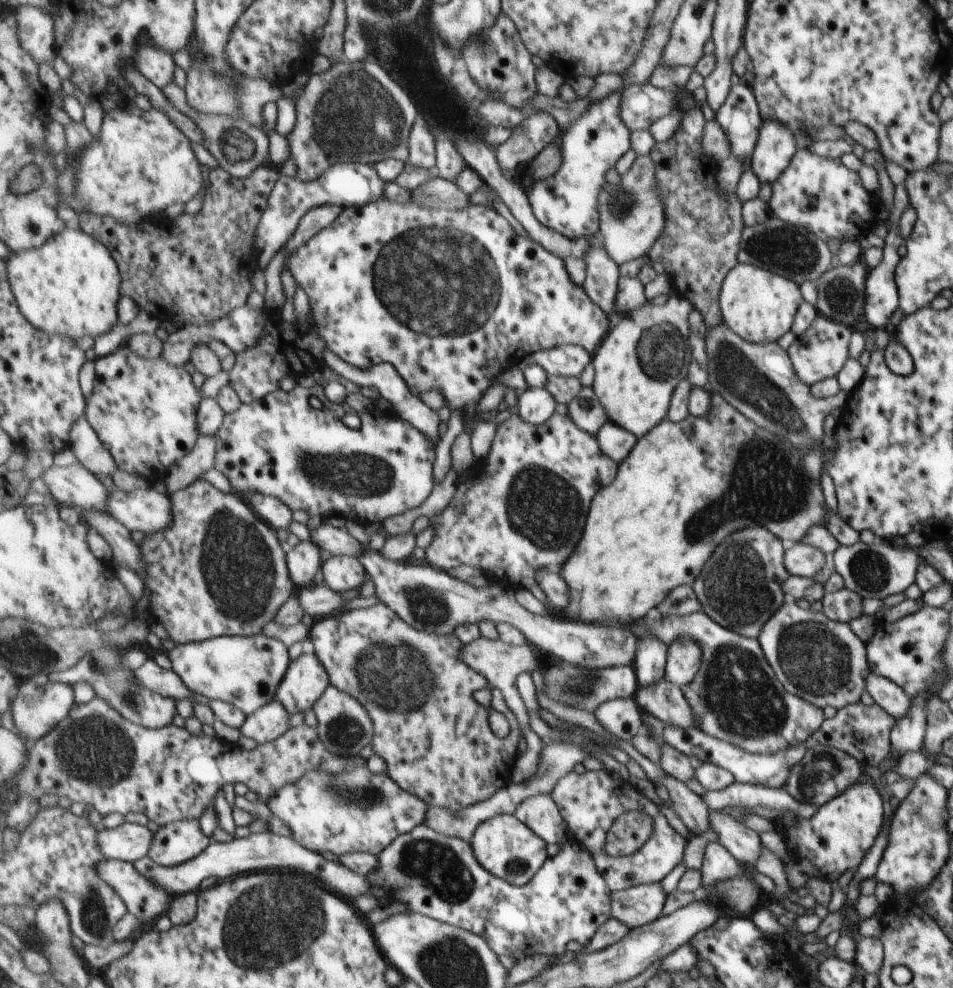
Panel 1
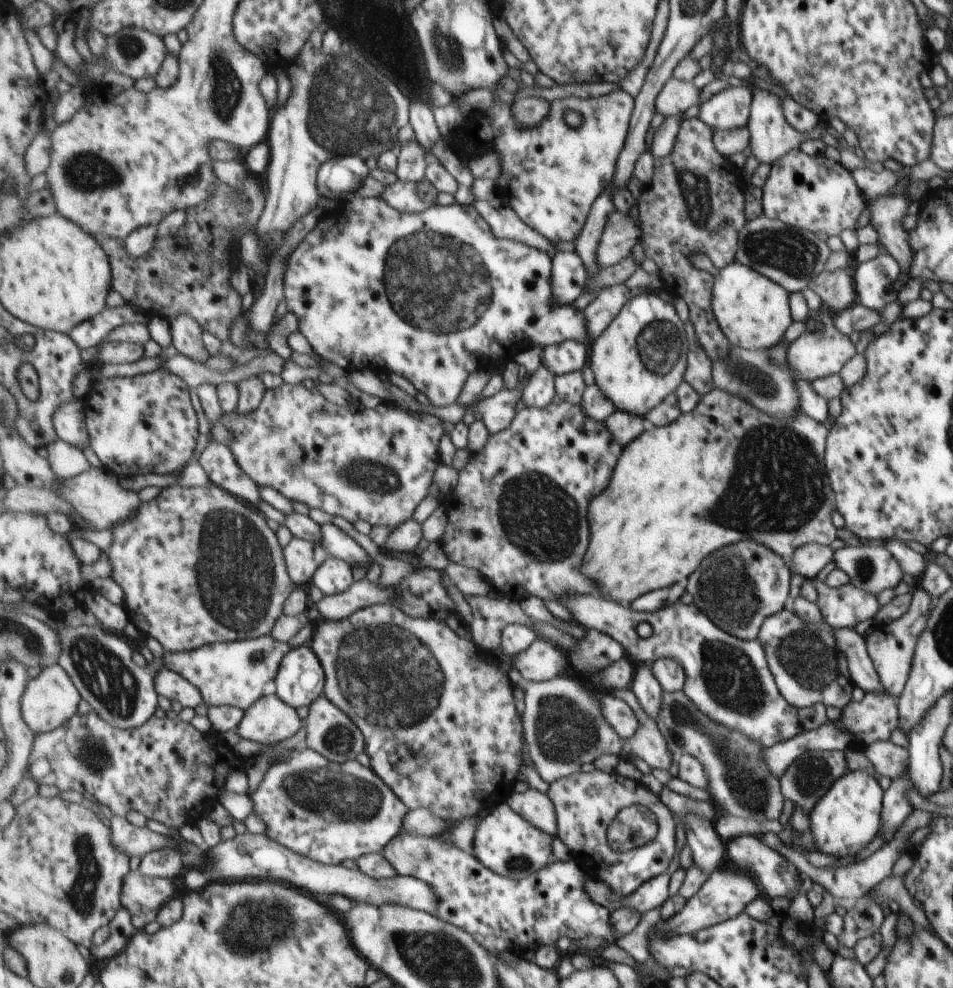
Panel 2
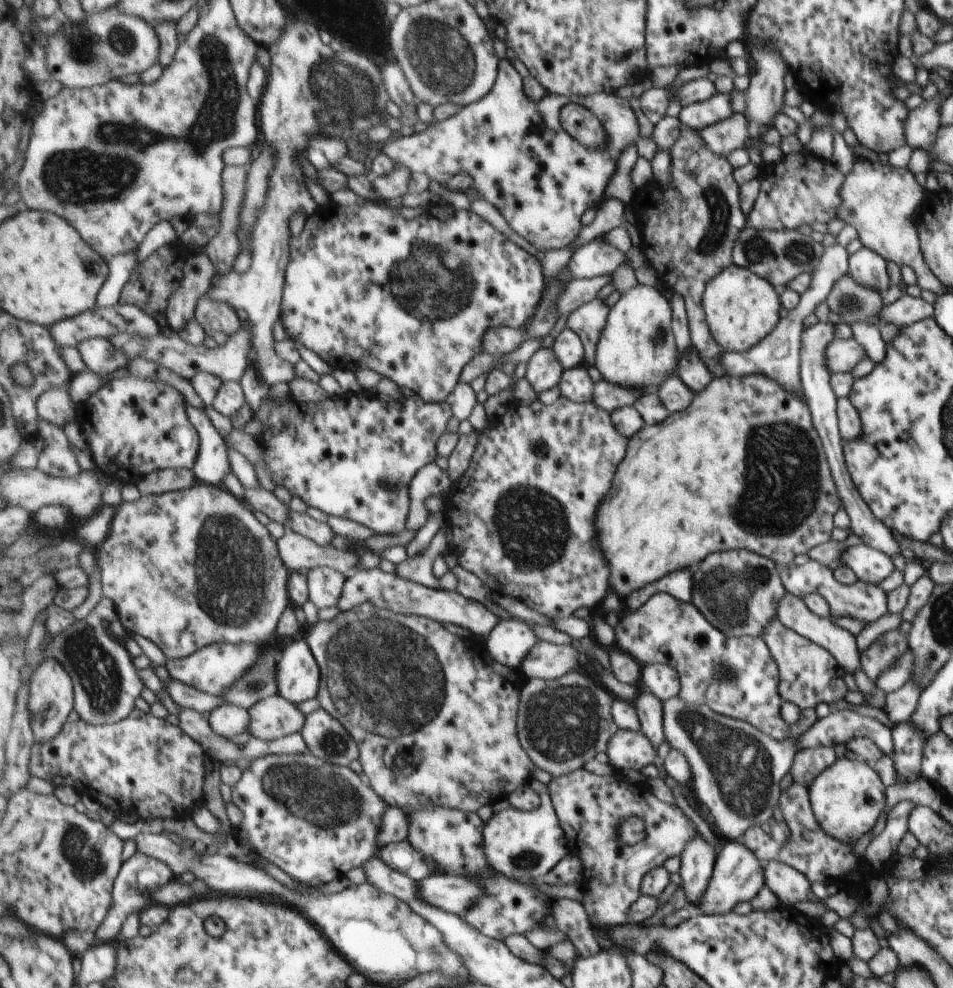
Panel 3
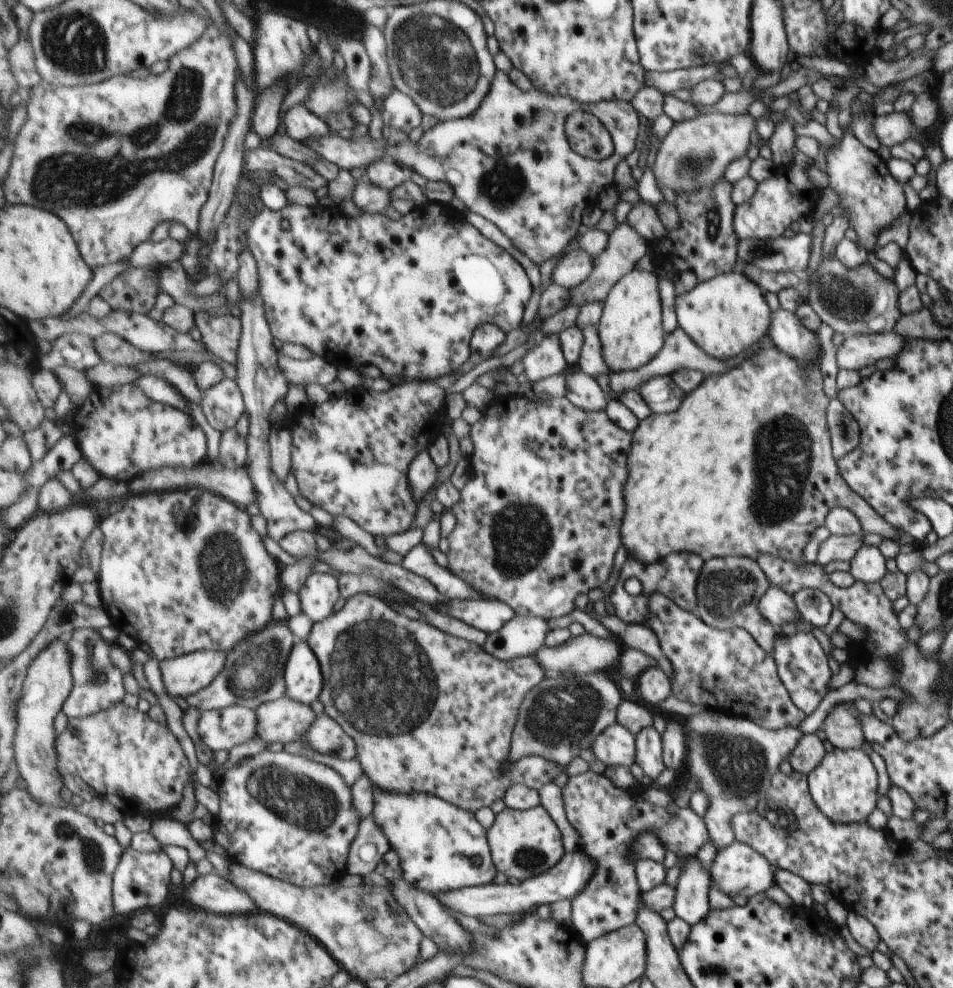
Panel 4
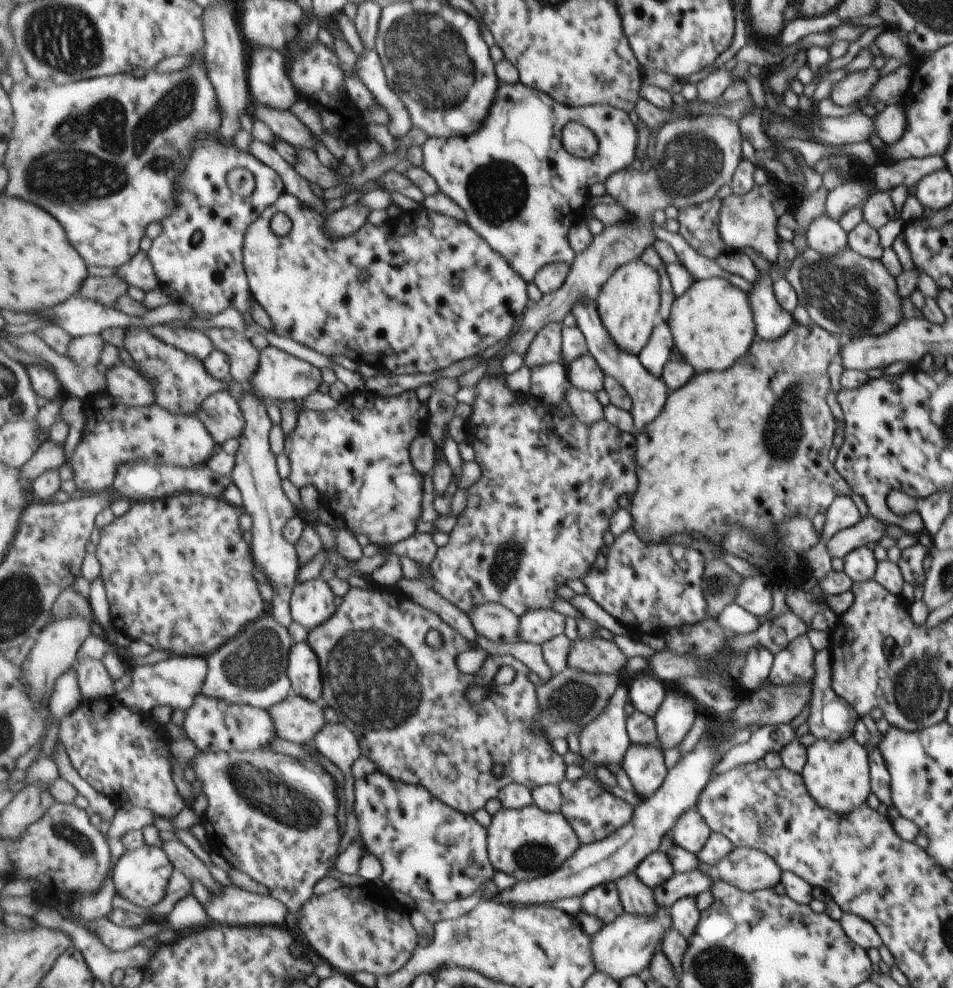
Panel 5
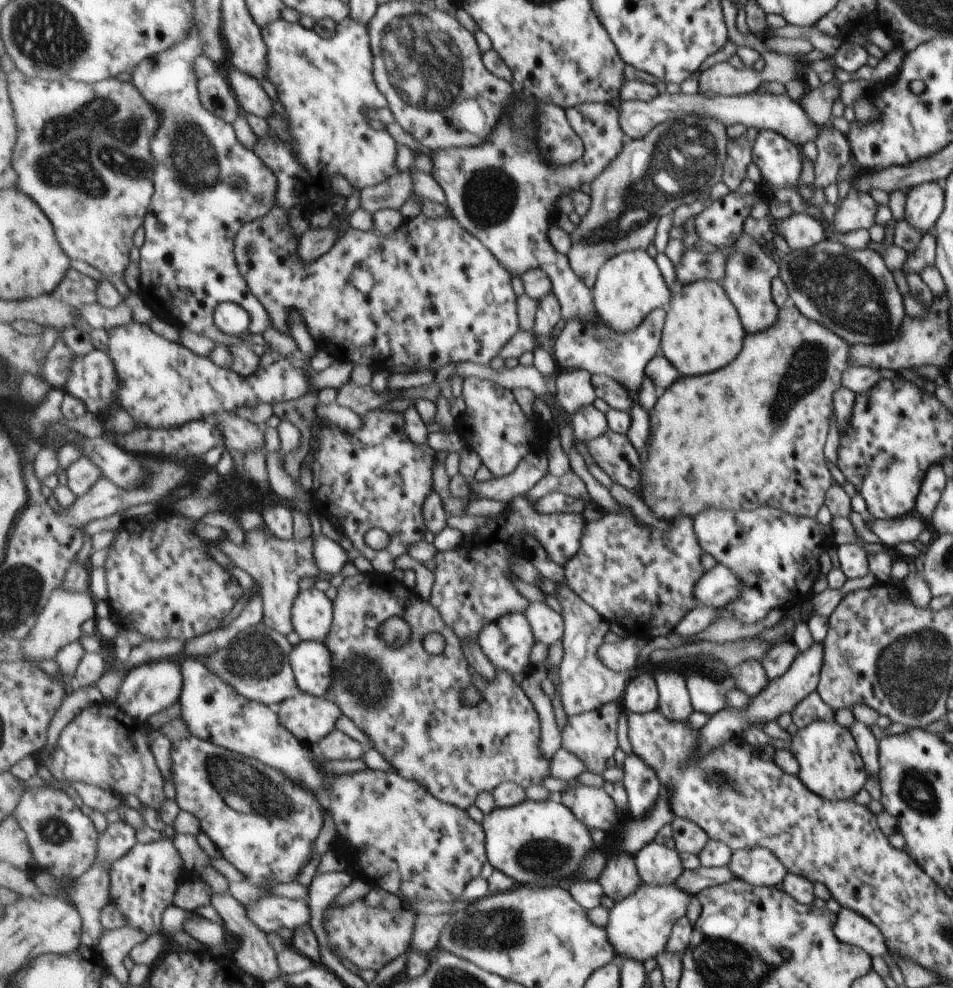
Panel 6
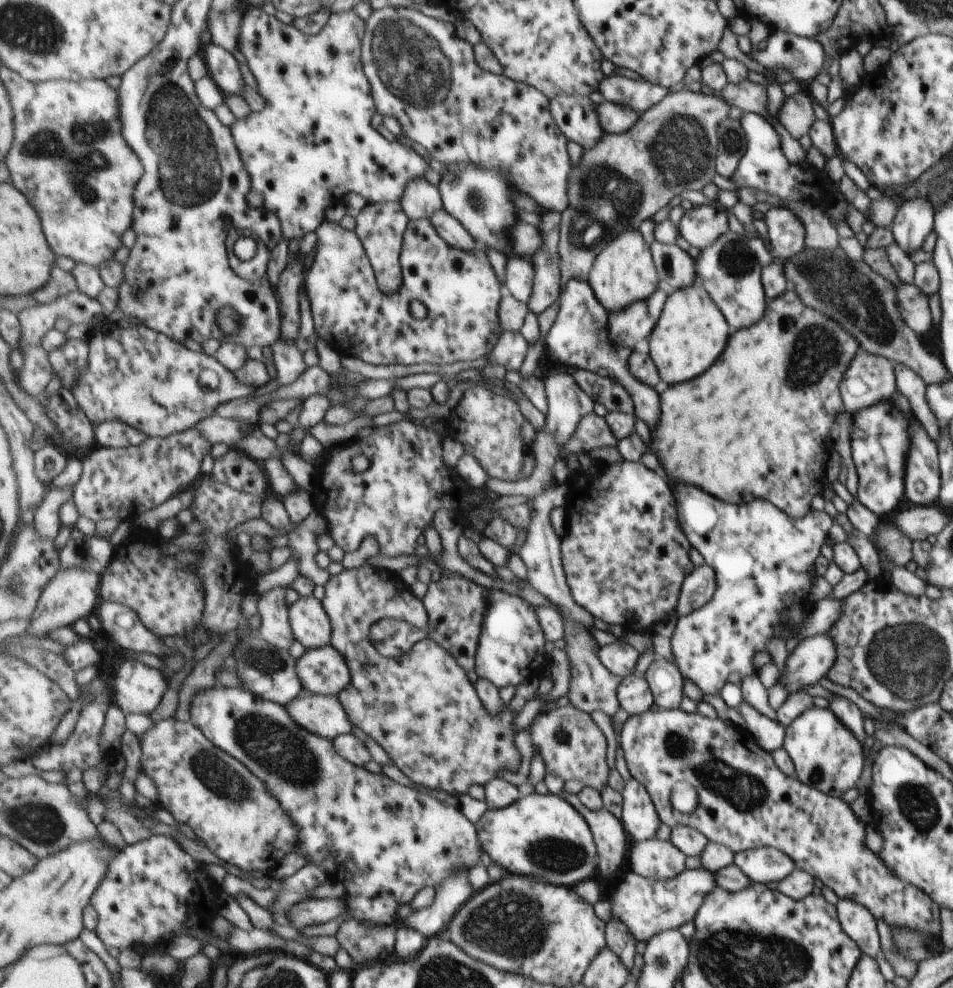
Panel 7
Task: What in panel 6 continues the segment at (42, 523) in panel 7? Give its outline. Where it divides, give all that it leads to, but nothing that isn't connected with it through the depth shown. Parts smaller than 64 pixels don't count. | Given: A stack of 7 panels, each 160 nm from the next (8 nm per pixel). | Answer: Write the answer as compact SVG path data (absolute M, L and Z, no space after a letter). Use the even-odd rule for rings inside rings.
M80 457L73 465L66 468L67 486L73 490L76 497L86 494L104 476L100 466L91 458Z

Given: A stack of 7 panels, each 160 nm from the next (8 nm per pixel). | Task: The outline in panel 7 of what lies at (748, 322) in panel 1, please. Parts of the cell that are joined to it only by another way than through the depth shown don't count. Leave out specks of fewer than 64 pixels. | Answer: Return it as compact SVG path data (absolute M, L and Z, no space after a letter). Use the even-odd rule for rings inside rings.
M697 282L675 290L667 296L659 320L652 328L645 350L657 369L662 387L691 380L707 370L723 352L731 330L709 293Z

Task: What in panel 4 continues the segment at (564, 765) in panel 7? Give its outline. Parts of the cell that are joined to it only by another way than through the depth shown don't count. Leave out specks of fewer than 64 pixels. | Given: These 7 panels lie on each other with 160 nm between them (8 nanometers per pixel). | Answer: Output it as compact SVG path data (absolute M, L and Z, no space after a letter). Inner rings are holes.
M617 722L605 730L591 750L605 765L629 767L637 760L636 735Z

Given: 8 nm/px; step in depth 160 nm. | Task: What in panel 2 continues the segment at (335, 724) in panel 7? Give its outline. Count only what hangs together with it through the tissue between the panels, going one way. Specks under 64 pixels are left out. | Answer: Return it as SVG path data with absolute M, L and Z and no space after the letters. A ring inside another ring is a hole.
M273 694L265 695L245 711L237 732L241 738L254 740L263 747L295 736L301 726L303 720L295 707Z

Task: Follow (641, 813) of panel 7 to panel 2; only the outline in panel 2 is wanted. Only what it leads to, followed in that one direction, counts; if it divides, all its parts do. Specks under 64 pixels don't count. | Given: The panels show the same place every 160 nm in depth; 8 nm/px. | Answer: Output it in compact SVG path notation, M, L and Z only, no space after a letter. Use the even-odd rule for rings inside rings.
M636 663L631 689L637 695L643 710L655 721L663 690L653 676L652 663Z

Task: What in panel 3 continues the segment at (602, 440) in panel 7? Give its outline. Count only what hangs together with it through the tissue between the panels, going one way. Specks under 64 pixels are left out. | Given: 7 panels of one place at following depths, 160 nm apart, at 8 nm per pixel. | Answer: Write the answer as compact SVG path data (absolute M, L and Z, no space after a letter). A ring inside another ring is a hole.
M579 366L563 373L558 384L563 398L573 402L585 404L594 400L594 382L587 372L588 366Z

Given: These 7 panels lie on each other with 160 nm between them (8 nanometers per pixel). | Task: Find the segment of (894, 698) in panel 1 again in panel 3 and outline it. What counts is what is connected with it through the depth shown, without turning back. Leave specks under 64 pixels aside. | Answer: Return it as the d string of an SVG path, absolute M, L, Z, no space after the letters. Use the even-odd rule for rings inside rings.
M792 594L785 595L781 598L780 602L776 606L776 617L785 624L786 627L793 629L793 632L808 638L815 644L821 645L821 648L828 649L830 653L837 659L837 664L841 665L841 668L845 668L845 672L853 673L860 668L860 654L858 645L855 642L856 638L851 635L847 630L835 625L829 621L828 617L820 617L813 614L803 604L802 597L796 597Z

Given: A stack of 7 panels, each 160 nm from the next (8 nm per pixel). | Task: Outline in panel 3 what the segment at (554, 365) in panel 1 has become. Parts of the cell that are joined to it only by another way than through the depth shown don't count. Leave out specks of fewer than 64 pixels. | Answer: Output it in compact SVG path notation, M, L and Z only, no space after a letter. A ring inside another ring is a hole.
M565 327L558 334L551 348L565 371L579 367L585 362L586 350L584 341L568 327Z

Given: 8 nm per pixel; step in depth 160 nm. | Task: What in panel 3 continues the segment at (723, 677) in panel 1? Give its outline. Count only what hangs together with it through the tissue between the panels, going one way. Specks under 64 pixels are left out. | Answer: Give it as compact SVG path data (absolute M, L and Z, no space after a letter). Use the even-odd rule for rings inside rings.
M656 593L640 609L633 610L627 616L620 616L614 629L615 645L619 650L635 657L643 666L649 663L668 664L678 672L680 681L678 697L682 697L687 703L705 705L724 717L746 722L776 741L796 739L818 719L814 709L801 710L800 717L794 724L786 724L779 715L783 701L777 692L778 670L761 637L725 636L720 629L709 624L705 616L691 602L677 600L676 597L665 593Z

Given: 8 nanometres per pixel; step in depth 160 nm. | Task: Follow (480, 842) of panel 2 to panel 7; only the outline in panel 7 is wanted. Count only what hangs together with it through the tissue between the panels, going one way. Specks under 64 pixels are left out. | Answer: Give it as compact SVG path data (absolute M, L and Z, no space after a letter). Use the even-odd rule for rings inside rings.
M533 793L502 809L488 809L476 824L484 850L507 874L535 876L547 884L575 886L583 880L598 878L598 848L589 823L567 800L559 795Z

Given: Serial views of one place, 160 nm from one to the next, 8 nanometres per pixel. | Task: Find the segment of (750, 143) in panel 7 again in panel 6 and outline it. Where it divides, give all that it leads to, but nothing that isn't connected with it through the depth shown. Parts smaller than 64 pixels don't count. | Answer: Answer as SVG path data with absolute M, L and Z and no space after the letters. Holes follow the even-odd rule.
M757 129L757 136L751 148L751 162L753 162L760 173L761 179L769 182L775 188L797 189L797 178L801 172L801 154L791 141L786 140L780 133L771 130Z

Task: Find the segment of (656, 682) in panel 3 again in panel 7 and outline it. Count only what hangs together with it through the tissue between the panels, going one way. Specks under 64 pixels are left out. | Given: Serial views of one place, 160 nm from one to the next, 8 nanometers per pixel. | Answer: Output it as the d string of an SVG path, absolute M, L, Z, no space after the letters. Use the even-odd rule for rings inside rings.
M637 672L624 678L618 691L620 706L630 715L640 715L655 705L648 678Z

